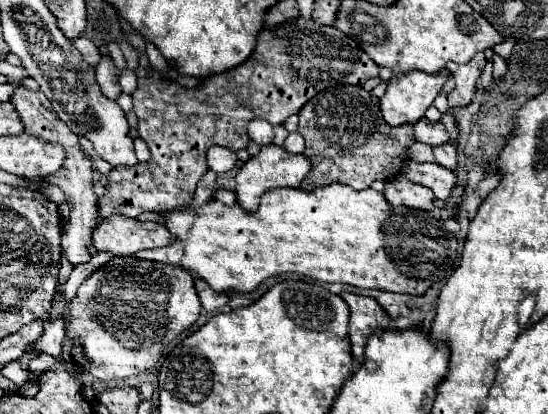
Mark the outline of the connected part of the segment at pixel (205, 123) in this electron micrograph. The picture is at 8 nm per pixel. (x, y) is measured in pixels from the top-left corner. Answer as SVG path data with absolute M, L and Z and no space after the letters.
M304 17L294 19L292 23L280 25L274 31L262 29L258 35L258 45L252 57L220 75L212 75L200 83L198 89L184 89L178 83L162 81L160 75L150 69L146 73L142 67L138 69L138 89L134 91L134 113L138 117L138 133L148 143L152 159L146 163L138 163L136 167L118 167L108 173L108 191L98 197L98 219L106 219L110 215L124 215L136 219L146 211L168 213L174 207L182 207L192 201L196 191L196 183L208 171L206 151L214 145L228 147L232 151L246 149L248 121L262 117L272 125L282 125L286 117L294 115L324 87L332 85L364 85L368 79L378 77L380 67L362 51L362 47L336 27L318 27L314 21L306 21Z

